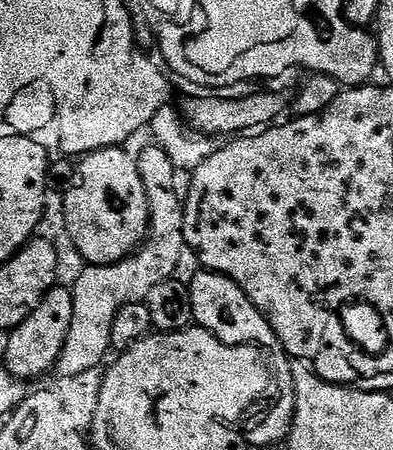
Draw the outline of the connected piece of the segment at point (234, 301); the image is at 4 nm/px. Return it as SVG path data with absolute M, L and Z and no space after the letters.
M198 271L194 278L189 278L188 284L194 320L213 337L225 345L253 345L262 351L279 348L278 337L266 322L266 316L251 303L248 295L235 281L223 273Z

